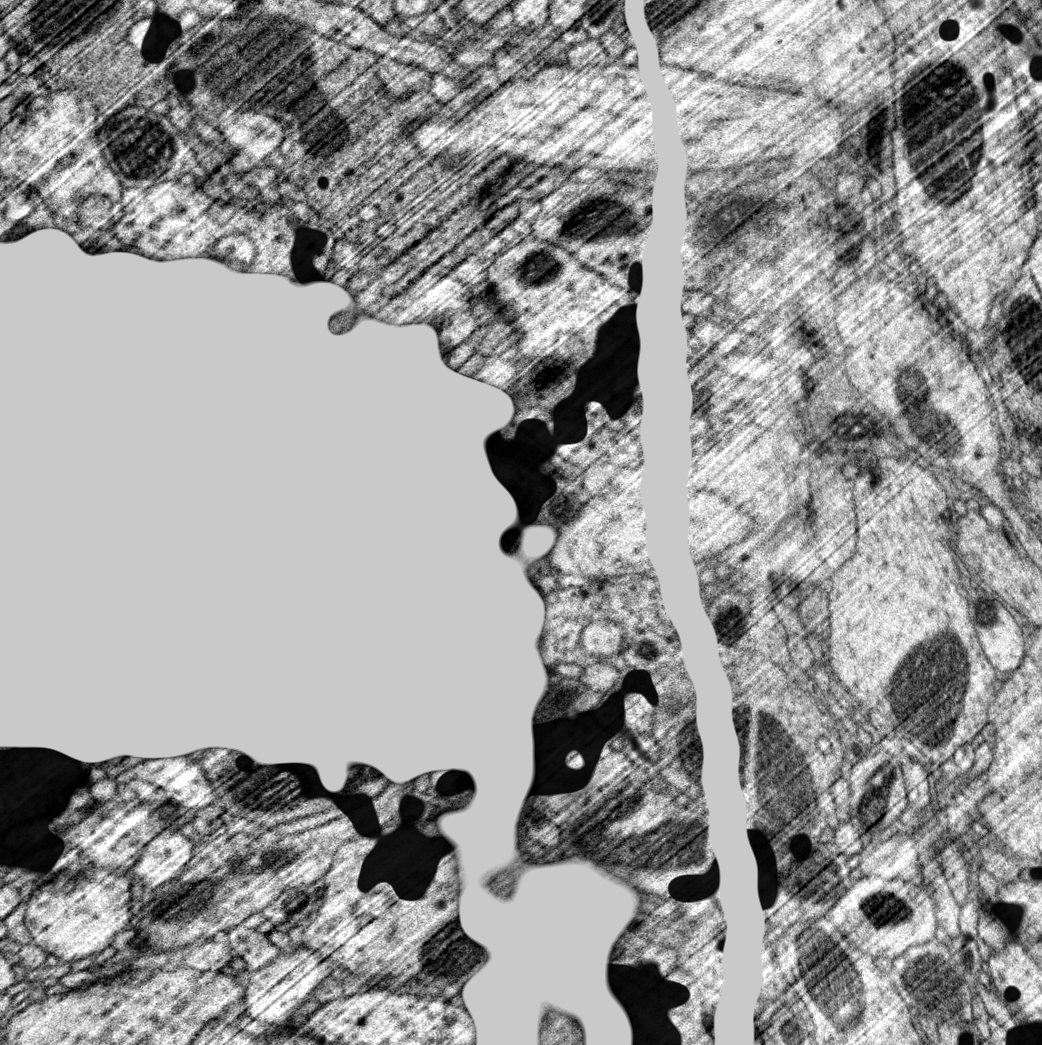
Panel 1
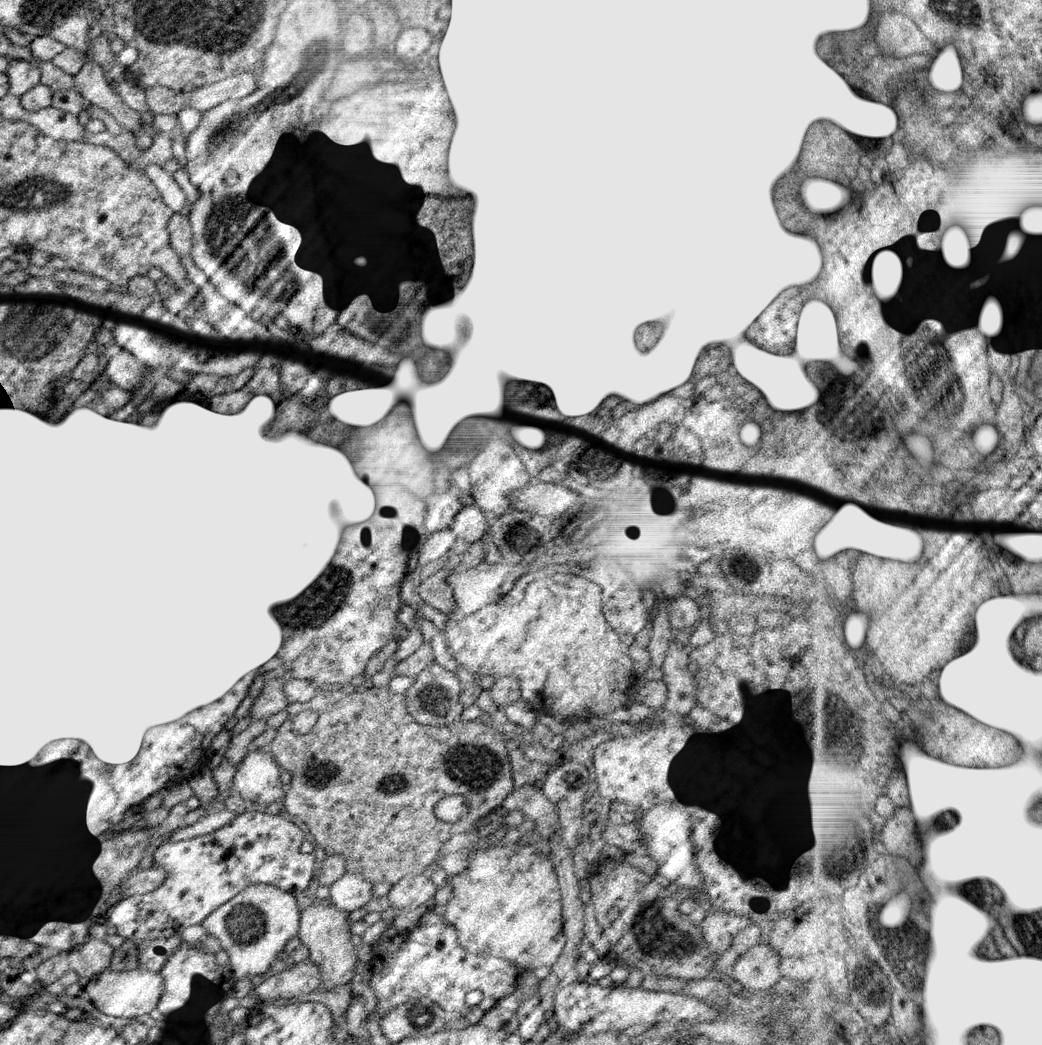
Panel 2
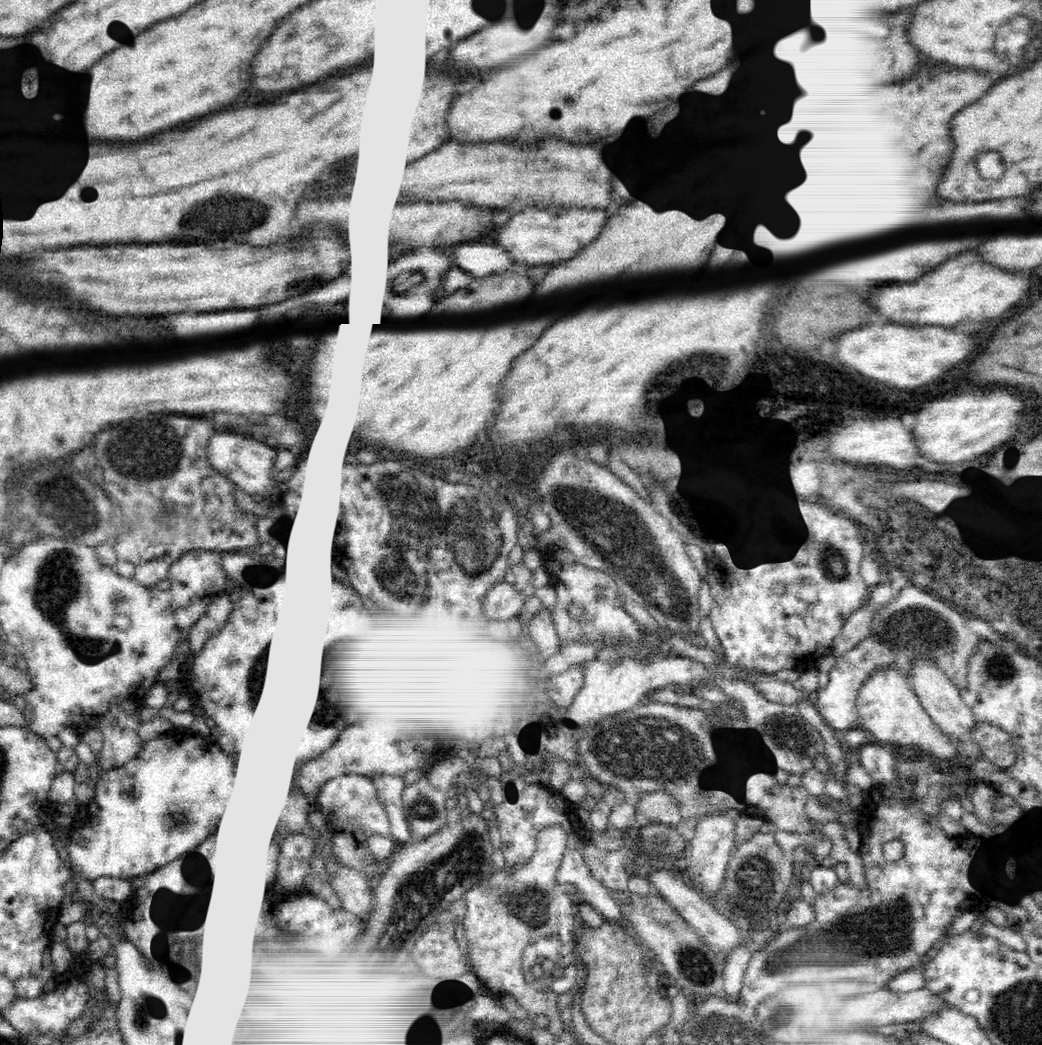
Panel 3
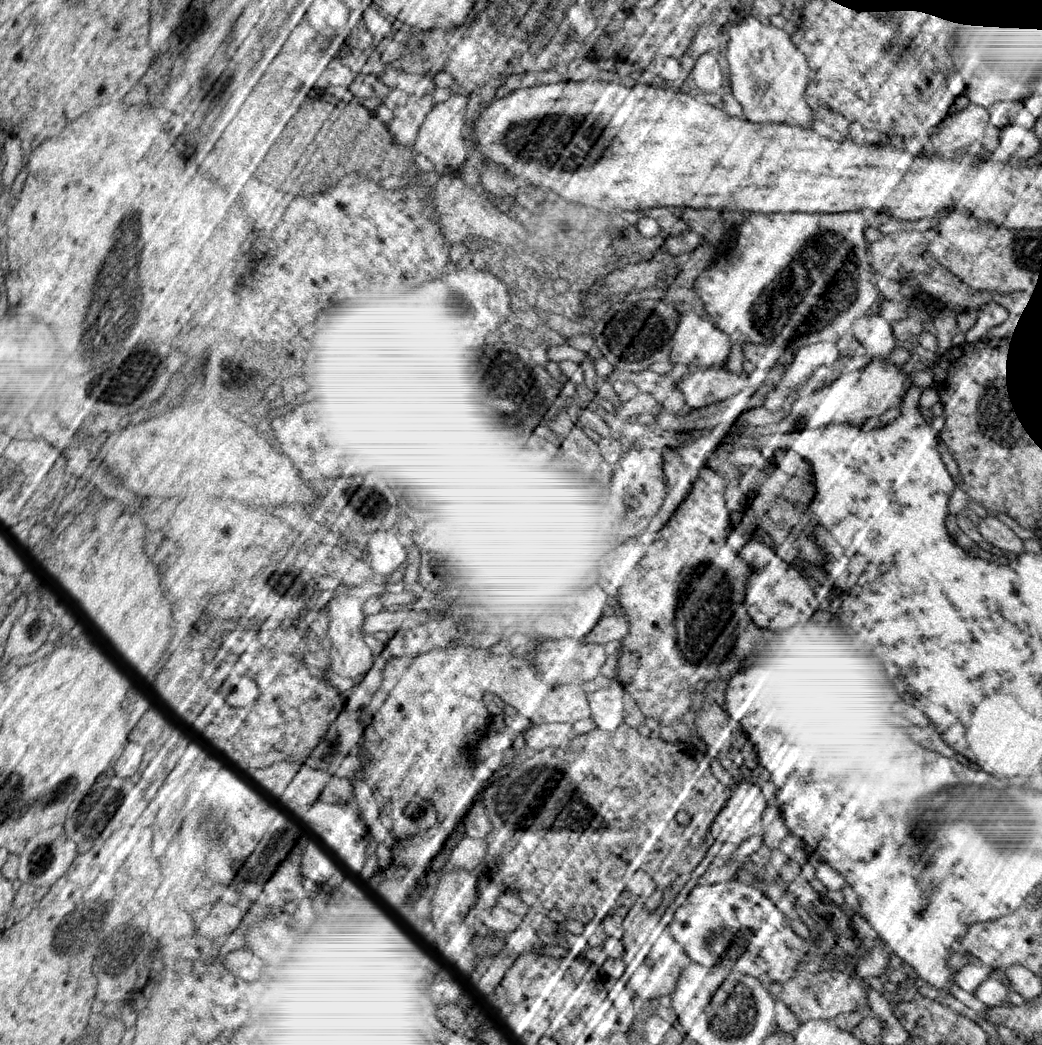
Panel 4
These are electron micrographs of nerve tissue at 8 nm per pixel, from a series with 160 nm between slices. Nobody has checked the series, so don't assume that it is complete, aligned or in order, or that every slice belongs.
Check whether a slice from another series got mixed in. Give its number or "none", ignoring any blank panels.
3

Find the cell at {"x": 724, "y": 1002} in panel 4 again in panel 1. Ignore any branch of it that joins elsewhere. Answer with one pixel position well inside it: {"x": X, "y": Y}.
{"x": 165, "y": 857}

